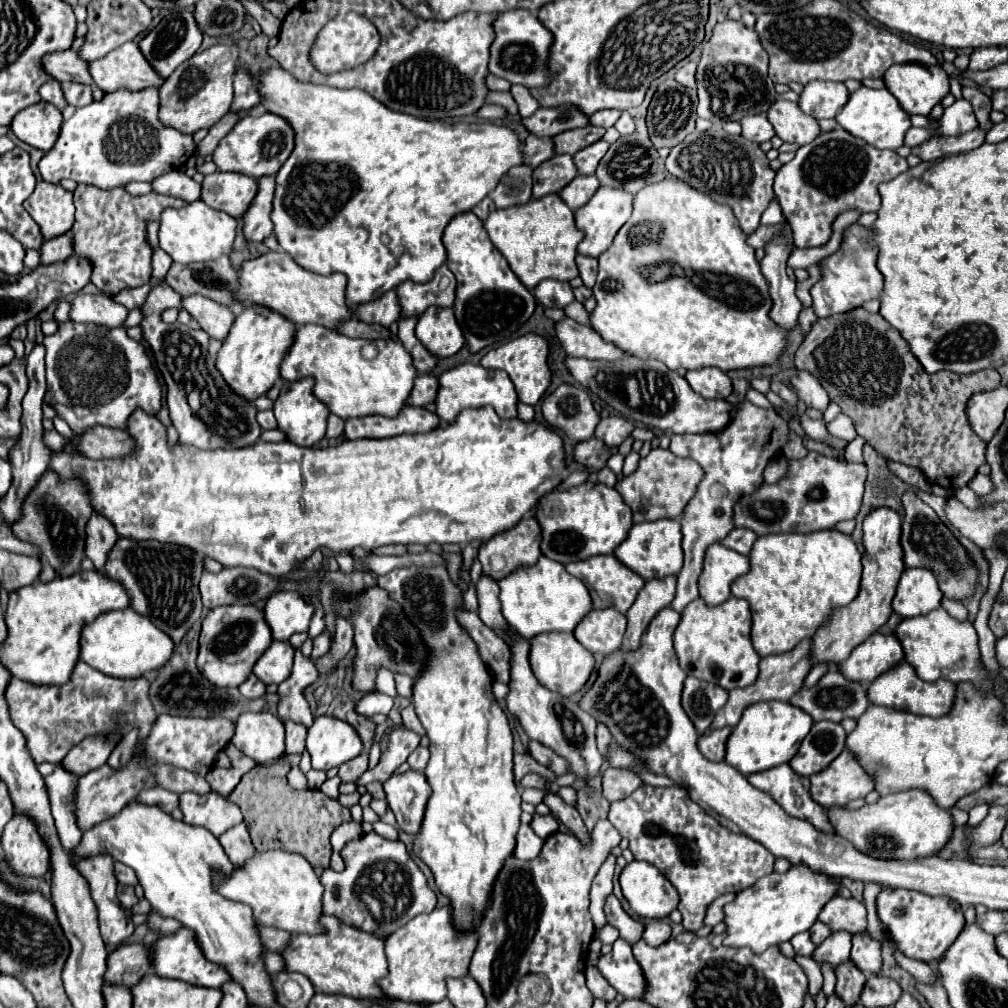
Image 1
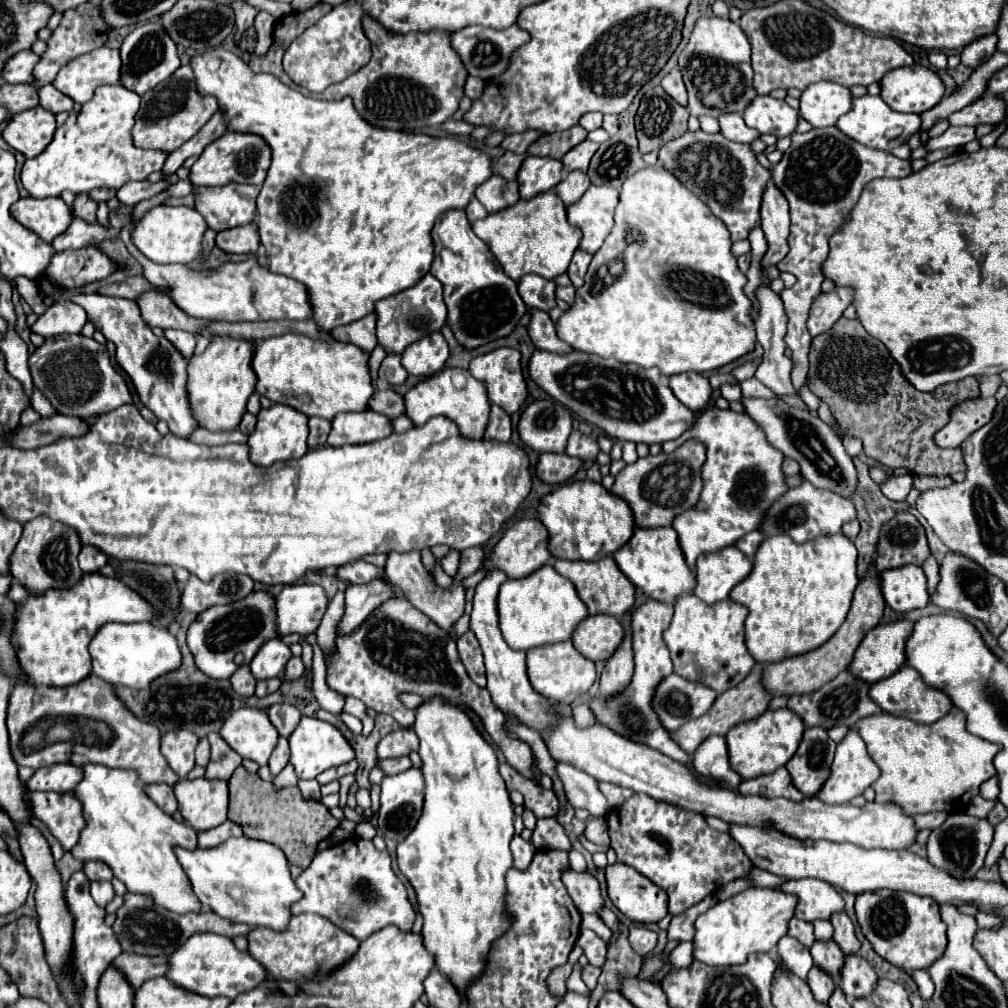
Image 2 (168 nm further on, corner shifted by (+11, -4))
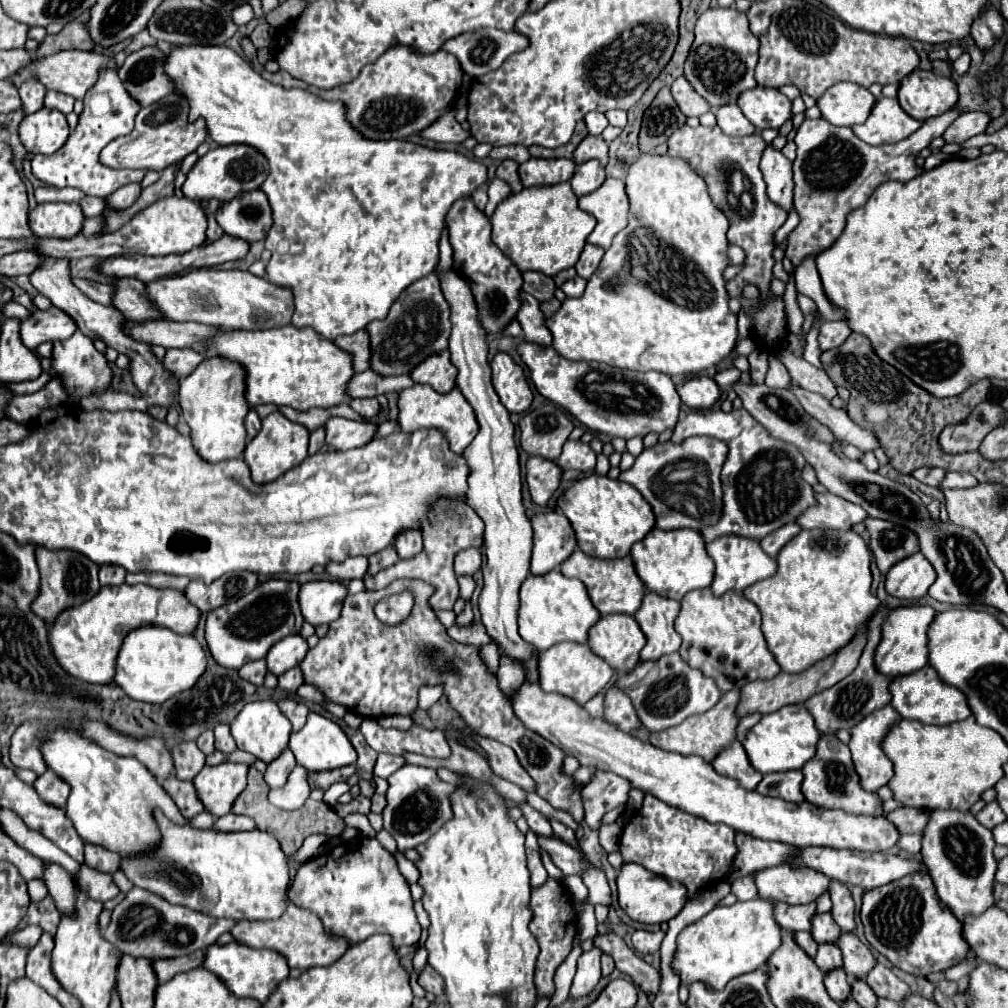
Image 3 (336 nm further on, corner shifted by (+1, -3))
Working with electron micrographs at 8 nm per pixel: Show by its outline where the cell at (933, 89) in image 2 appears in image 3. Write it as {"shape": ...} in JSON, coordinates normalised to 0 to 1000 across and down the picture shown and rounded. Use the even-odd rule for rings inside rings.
{"shape":[[[908,68],[896,78],[890,94],[896,110],[912,120],[938,112],[949,102],[949,96],[949,84],[941,76],[916,68]]]}

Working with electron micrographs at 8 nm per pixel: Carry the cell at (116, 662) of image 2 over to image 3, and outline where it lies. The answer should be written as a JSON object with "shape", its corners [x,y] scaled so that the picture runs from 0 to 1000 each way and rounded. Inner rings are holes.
{"shape":[[[136,622],[128,626],[116,650],[114,678],[136,695],[162,697],[170,689],[189,684],[203,666],[203,648],[191,630],[178,630],[166,622]]]}

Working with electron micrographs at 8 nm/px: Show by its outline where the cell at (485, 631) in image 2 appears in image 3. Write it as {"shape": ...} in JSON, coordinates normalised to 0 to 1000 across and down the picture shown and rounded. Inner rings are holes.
{"shape":[[[445,269],[438,275],[438,287],[447,303],[447,334],[445,348],[447,358],[455,366],[453,384],[461,396],[469,402],[475,416],[475,430],[467,441],[459,447],[467,471],[465,471],[465,489],[463,499],[473,507],[481,517],[481,537],[477,543],[479,559],[479,586],[475,590],[477,616],[483,624],[483,630],[493,638],[497,650],[507,652],[513,658],[523,658],[529,652],[531,642],[519,636],[513,628],[513,602],[515,602],[515,582],[525,568],[527,555],[527,519],[521,513],[521,503],[517,499],[517,473],[515,473],[515,455],[511,441],[511,422],[505,416],[505,408],[495,398],[487,382],[487,366],[483,360],[483,332],[473,318],[473,305],[465,289],[463,279]]]}

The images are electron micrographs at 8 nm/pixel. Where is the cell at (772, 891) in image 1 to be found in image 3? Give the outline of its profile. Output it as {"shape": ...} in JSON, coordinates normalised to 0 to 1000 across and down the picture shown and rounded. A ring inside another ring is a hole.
{"shape":[[[745,892],[745,894],[731,894],[725,900],[709,900],[697,912],[691,912],[689,916],[682,918],[678,926],[674,926],[672,932],[672,945],[668,959],[674,963],[678,975],[688,975],[688,973],[699,973],[707,981],[717,981],[723,971],[749,963],[761,955],[765,945],[773,941],[775,938],[775,920],[769,916],[769,896],[757,894],[757,892]]]}

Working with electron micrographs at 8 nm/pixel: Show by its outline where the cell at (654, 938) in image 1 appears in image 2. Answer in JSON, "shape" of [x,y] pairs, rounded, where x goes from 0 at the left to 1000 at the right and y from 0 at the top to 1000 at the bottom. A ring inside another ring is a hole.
{"shape":[[[628,919],[624,923],[624,935],[626,935],[626,940],[634,948],[642,948],[642,946],[648,944],[648,940],[652,937],[652,927],[642,923],[640,919]]]}

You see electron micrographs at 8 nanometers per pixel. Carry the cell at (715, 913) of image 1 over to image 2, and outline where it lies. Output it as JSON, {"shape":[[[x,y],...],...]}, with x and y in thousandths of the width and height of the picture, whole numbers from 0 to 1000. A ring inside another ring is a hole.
{"shape":[[[703,887],[699,889],[695,895],[688,897],[686,901],[682,901],[680,905],[672,907],[666,911],[666,917],[662,921],[662,933],[672,933],[672,935],[680,935],[680,933],[686,933],[688,931],[688,913],[701,905],[707,897],[711,895],[711,889],[709,887]]]}

